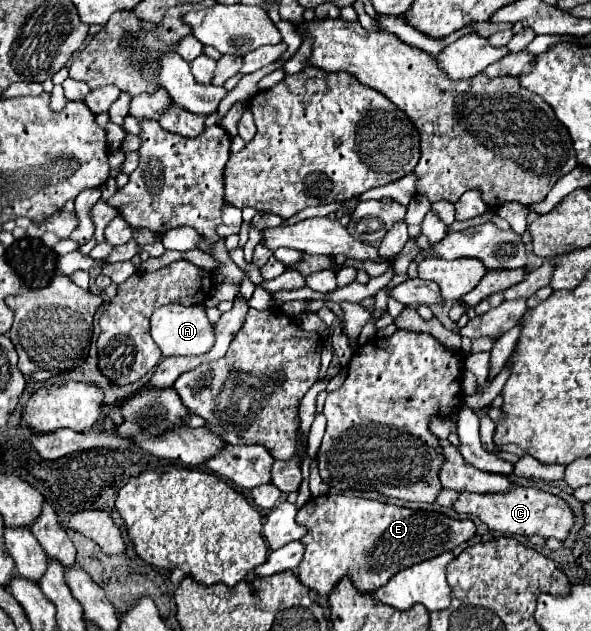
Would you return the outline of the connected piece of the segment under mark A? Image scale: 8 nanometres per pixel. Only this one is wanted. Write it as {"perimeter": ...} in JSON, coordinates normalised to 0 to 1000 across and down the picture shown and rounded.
{"perimeter":[[[283,482],[266,488],[254,504],[254,529],[276,564],[337,564],[354,558],[357,545],[364,545],[364,523],[347,498],[343,482]]]}

